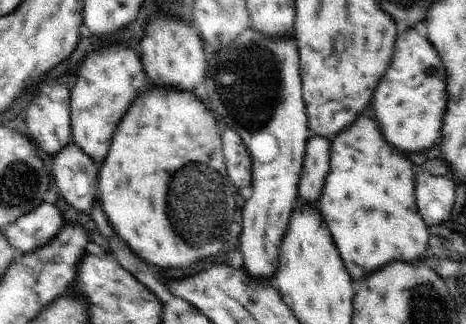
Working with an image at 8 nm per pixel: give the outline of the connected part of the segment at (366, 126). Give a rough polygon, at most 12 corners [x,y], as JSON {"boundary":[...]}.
{"boundary":[[357,118],[319,210],[355,280],[419,260],[413,162]]}

